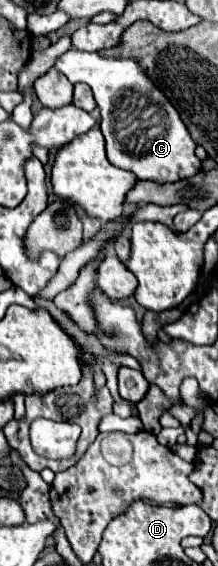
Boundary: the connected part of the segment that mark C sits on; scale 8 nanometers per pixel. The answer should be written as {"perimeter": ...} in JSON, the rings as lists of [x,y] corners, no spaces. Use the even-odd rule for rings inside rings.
{"perimeter":[[[77,49],[65,51],[53,65],[57,71],[67,75],[71,83],[87,83],[93,93],[95,101],[101,111],[101,131],[107,141],[107,159],[111,165],[135,173],[139,179],[145,181],[157,181],[157,183],[173,183],[181,181],[187,177],[193,177],[201,161],[195,155],[195,141],[191,139],[187,127],[183,125],[177,109],[165,99],[165,95],[159,89],[151,89],[151,81],[147,75],[139,69],[137,61],[133,59],[111,59],[111,57],[101,57],[97,53],[85,53]]]}

